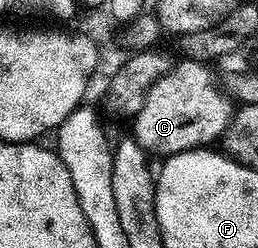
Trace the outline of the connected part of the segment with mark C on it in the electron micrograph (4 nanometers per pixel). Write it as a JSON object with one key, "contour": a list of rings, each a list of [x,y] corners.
{"contour":[[[183,59],[183,62],[174,64],[166,75],[159,79],[149,91],[145,99],[145,107],[141,107],[139,113],[134,114],[135,130],[133,136],[135,142],[148,153],[159,156],[159,159],[172,157],[175,153],[184,153],[190,149],[211,147],[222,138],[223,132],[229,127],[233,118],[233,101],[230,96],[219,86],[215,73],[210,64],[202,61]]]}

